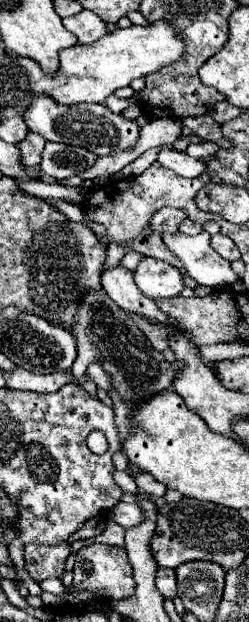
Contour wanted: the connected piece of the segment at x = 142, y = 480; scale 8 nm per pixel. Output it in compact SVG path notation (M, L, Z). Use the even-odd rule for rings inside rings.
M138 473L138 475L136 475L136 485L142 489L144 497L148 497L148 499L152 499L152 501L156 501L158 497L164 497L164 493L166 493L166 485L158 483L158 481L156 481L152 475L148 475L148 473Z

